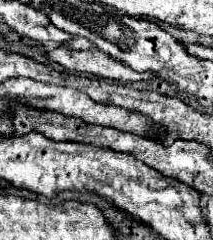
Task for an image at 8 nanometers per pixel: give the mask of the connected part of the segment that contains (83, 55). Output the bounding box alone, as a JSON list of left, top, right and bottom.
[47,47,153,81]

